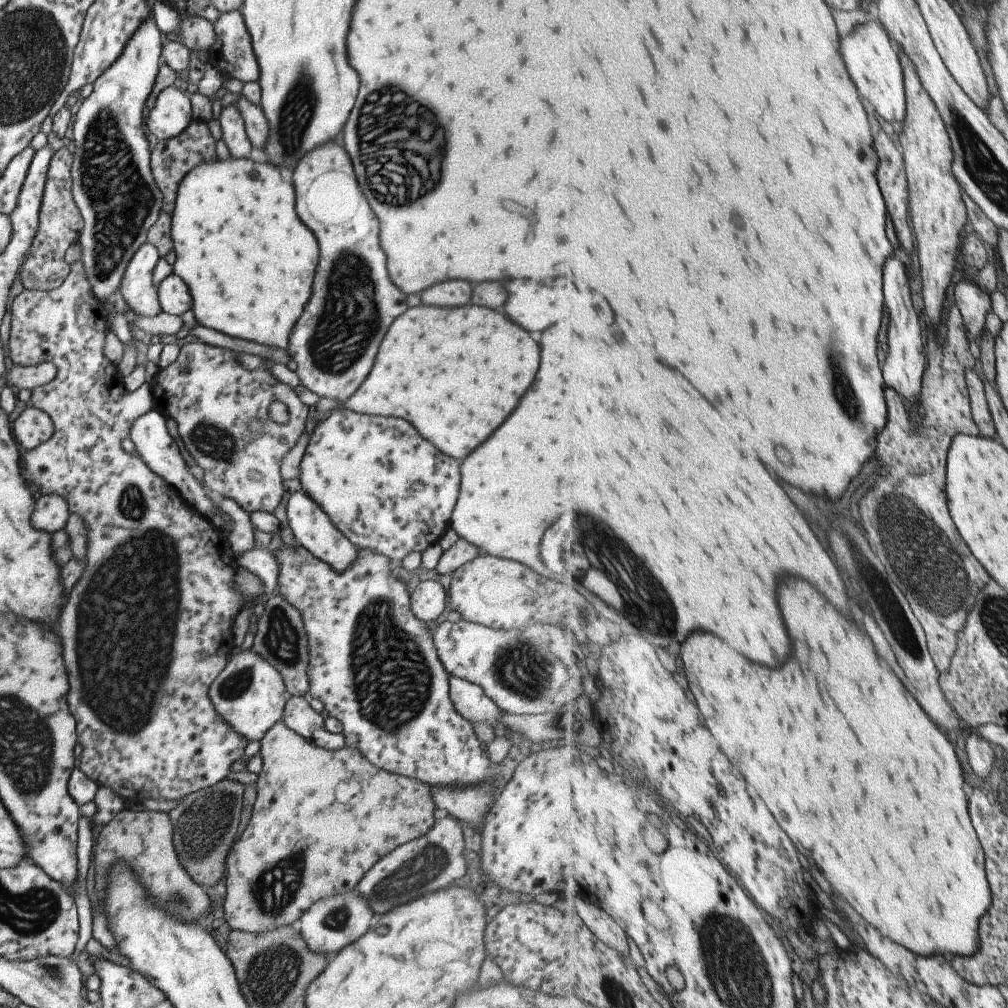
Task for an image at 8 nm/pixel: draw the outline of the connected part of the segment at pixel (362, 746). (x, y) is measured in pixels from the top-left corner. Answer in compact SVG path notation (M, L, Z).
M284 537L282 545L272 552L278 564L276 586L279 586L281 595L300 614L306 638L306 653L308 656L308 692L307 698L320 700L329 716L336 718L342 724L341 734L344 736L347 747L358 750L361 756L381 767L383 770L407 776L412 779L431 785L457 787L458 789L474 787L492 779L491 772L498 764L491 763L481 750L480 742L474 736L472 726L453 708L448 695L449 674L443 668L434 648L432 632L427 624L419 620L410 607L410 595L405 590L405 584L395 580L389 574L387 557L373 549L356 549L354 561L345 567L345 570L334 571L326 562L315 558L307 550L299 546L291 537Z

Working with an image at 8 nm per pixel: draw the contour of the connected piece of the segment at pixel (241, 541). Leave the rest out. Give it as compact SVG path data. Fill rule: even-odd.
M227 497L220 501L219 508L224 516L230 518L234 523L226 537L232 554L252 549L253 525L249 521L249 513L243 510L234 500Z

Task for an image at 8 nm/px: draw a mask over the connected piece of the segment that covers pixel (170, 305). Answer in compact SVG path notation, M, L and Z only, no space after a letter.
M173 273L156 286L156 295L162 312L180 316L190 309L192 298L186 284Z

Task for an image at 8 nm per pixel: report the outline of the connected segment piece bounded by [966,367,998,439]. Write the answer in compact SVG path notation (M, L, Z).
M979 368L969 369L966 378L972 398L972 413L979 427L981 437L995 438L998 435L986 395L983 376Z

